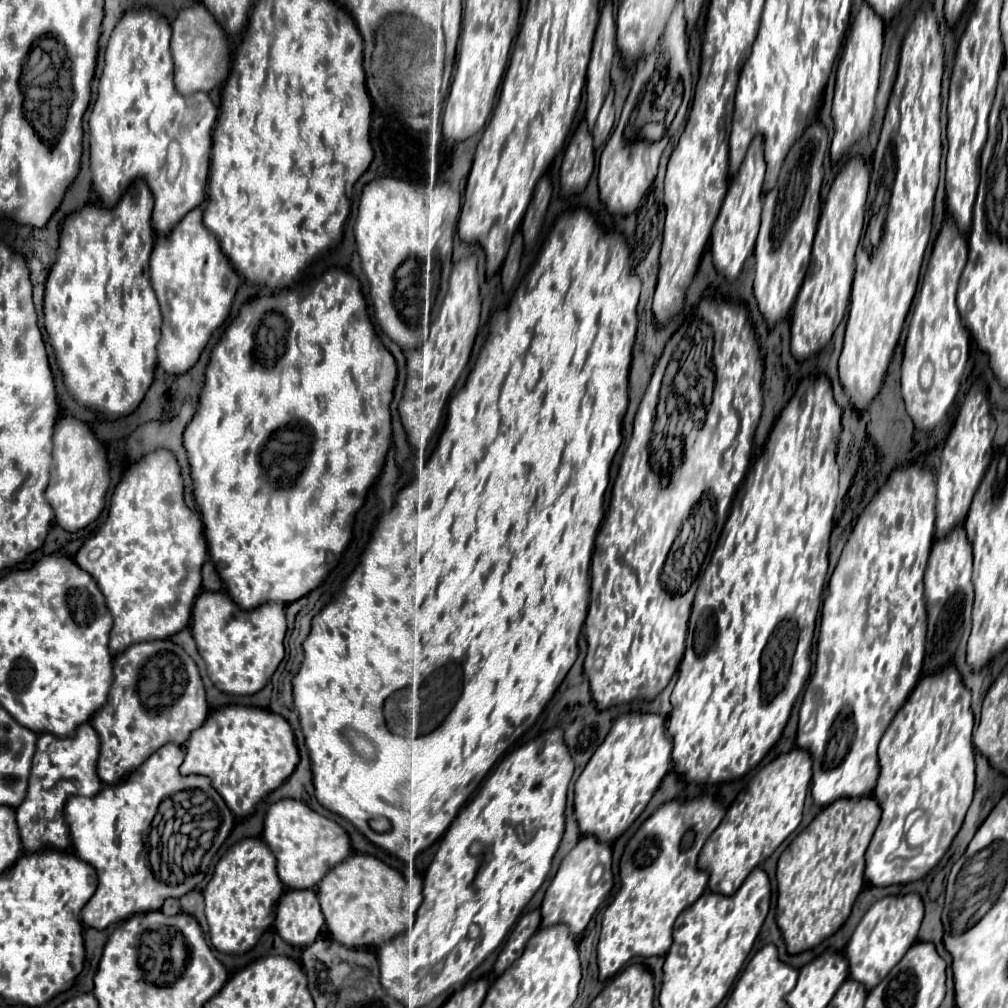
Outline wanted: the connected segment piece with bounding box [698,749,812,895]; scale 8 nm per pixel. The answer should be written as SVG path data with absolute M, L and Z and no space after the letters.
M792 749L790 753L776 757L750 779L700 853L698 867L708 873L708 889L712 893L734 895L748 873L762 865L784 843L784 839L796 831L802 821L810 779L812 759L802 749Z

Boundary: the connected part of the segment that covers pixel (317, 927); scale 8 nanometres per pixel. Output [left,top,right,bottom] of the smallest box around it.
[276,891,324,947]

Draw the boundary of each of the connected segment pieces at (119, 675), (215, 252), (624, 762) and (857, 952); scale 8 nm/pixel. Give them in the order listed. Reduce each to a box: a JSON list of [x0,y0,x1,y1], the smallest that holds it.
[[90,639,210,785],[150,207,240,375],[574,713,672,843],[844,895,924,991]]

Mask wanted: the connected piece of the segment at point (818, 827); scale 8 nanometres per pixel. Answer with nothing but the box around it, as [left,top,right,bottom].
[776,797,882,955]

